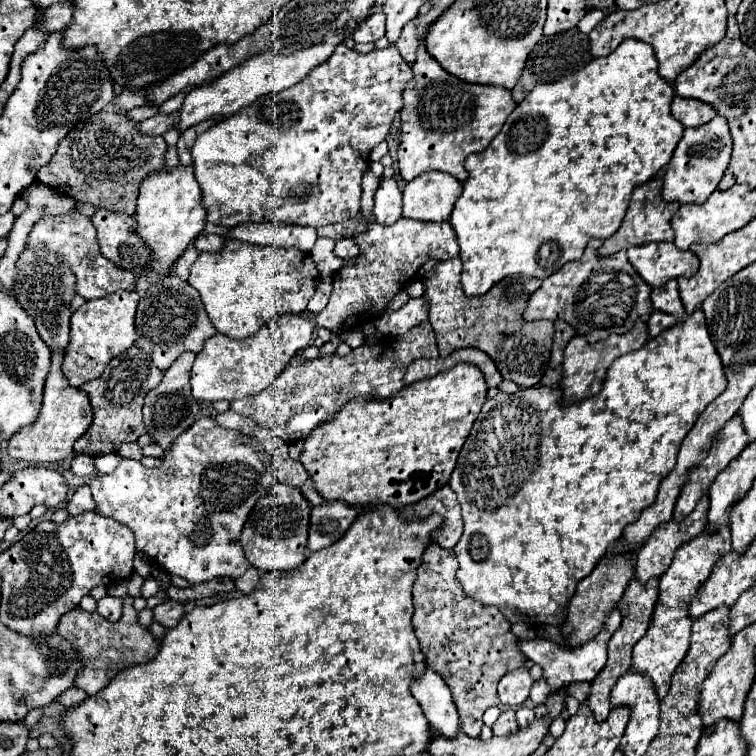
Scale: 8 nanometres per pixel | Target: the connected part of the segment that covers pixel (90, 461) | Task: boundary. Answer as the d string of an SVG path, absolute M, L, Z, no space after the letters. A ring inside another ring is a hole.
M79 454L72 459L71 471L76 476L93 476L95 474L95 458L89 454Z

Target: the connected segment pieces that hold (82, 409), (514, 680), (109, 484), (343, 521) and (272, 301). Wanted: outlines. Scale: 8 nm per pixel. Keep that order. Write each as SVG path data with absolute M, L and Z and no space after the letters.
M60 350L54 351L51 358L51 370L47 376L45 384L45 396L43 396L43 406L41 406L41 416L33 422L33 426L23 428L21 432L13 434L9 438L7 452L9 456L17 460L25 460L29 464L53 464L69 458L73 454L73 444L79 436L85 434L93 420L93 410L89 404L89 398L85 396L83 390L73 388L63 372L61 364L64 353Z
M517 668L507 672L499 682L499 700L507 706L521 706L529 698L533 678L529 676L527 668Z
M199 418L189 430L177 436L167 450L163 450L161 466L147 468L139 460L125 458L115 472L91 478L89 488L95 500L95 512L127 526L135 534L139 552L153 564L163 566L169 574L199 584L221 576L239 578L251 566L239 544L241 530L255 502L269 492L273 484L273 474L251 436L221 428L213 418Z
M331 502L313 508L309 524L309 550L317 552L335 544L355 522L357 510L345 502Z
M225 238L219 252L201 252L191 266L189 284L201 294L201 302L213 326L229 338L247 338L277 314L299 314L315 292L319 272L307 252L297 248L269 248Z

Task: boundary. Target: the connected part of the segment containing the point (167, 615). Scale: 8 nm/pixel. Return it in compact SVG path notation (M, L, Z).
M165 600L153 608L153 616L157 622L161 622L167 628L175 626L185 616L185 604L177 600Z

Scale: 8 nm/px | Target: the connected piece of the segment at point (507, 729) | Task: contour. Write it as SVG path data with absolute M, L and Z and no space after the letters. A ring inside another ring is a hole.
M511 708L501 712L497 722L493 724L493 734L497 734L497 736L507 736L507 734L513 734L517 730L519 730L519 726L515 722L515 710L511 710Z

